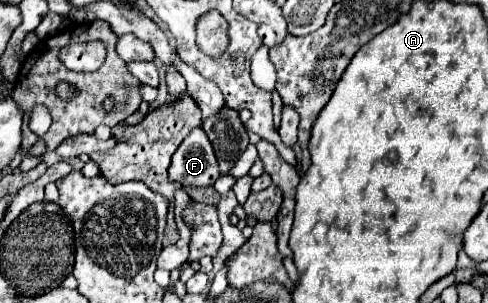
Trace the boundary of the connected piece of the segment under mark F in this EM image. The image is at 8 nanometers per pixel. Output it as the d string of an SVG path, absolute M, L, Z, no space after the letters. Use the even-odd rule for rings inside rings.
M197 127L179 145L169 167L169 181L183 187L213 187L219 179L217 159L207 133Z

